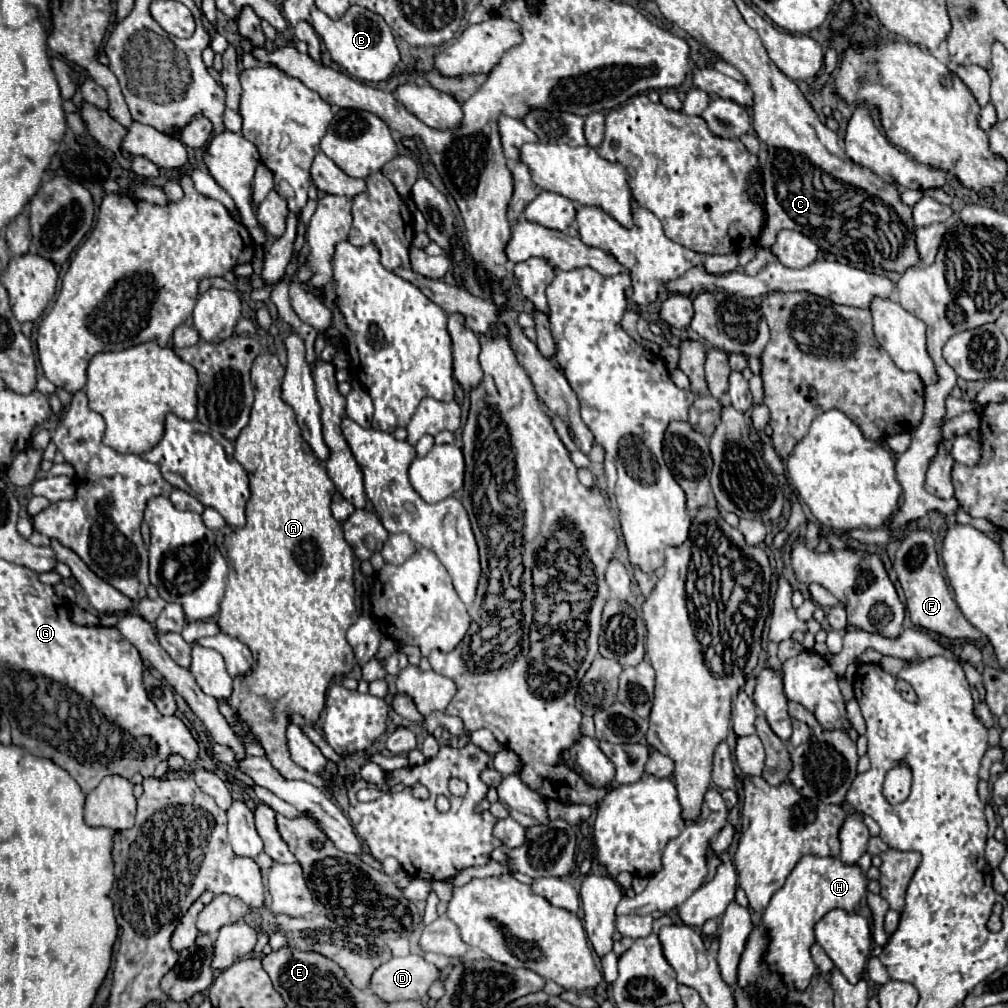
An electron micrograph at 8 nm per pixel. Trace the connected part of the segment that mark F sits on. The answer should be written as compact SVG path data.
M913 530L909 532L897 554L895 554L895 562L893 568L899 576L899 582L903 586L903 594L905 594L905 602L911 614L911 622L915 626L933 630L941 636L953 638L953 640L979 640L979 630L975 626L969 624L969 620L963 616L963 612L959 610L955 598L951 596L945 578L941 576L941 568L937 562L937 552L935 552L935 542L931 538L929 532L925 530Z

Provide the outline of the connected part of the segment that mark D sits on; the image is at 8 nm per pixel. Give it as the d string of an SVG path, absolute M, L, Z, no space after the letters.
M409 954L381 964L371 978L371 990L385 1002L419 1000L435 980L441 980L439 968L423 956Z

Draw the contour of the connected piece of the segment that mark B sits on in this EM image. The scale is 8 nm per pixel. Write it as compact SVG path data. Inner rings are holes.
M351 6L347 14L341 20L331 20L321 10L311 10L311 26L325 42L331 60L347 70L347 74L355 76L361 82L381 82L391 76L395 70L395 64L399 62L399 50L393 38L391 28L385 24L385 20L379 14L373 14L365 8Z

